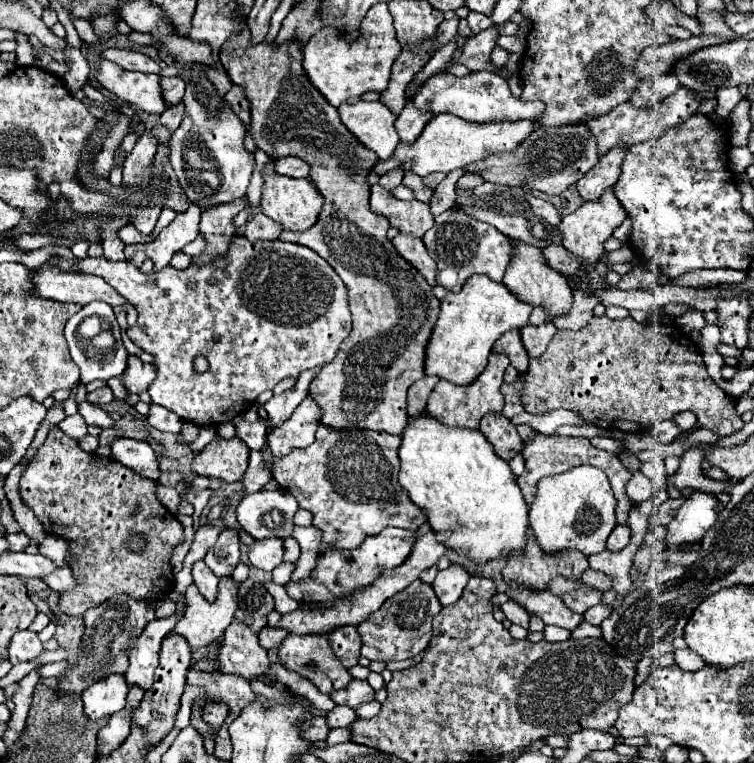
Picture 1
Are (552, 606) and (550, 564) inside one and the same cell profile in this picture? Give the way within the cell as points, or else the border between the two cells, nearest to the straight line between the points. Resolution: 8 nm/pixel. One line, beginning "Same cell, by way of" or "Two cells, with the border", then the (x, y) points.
Two cells, with the border (508, 587), (511, 587), (513, 590), (523, 589), (530, 590), (531, 592), (549, 591)

